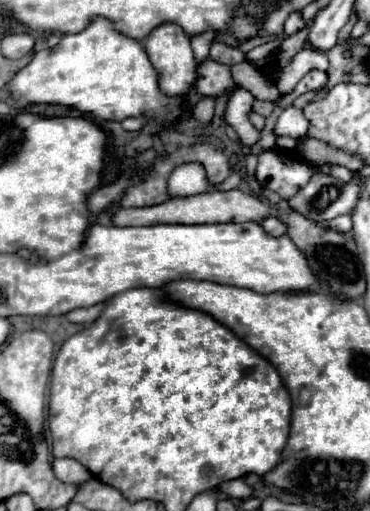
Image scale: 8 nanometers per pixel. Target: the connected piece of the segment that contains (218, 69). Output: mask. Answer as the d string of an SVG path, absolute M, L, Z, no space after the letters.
M207 59L199 65L197 69L199 73L199 79L197 79L197 89L199 93L207 95L207 97L217 97L221 95L225 89L235 89L235 81L231 79L231 71L229 67L213 61L213 59Z

